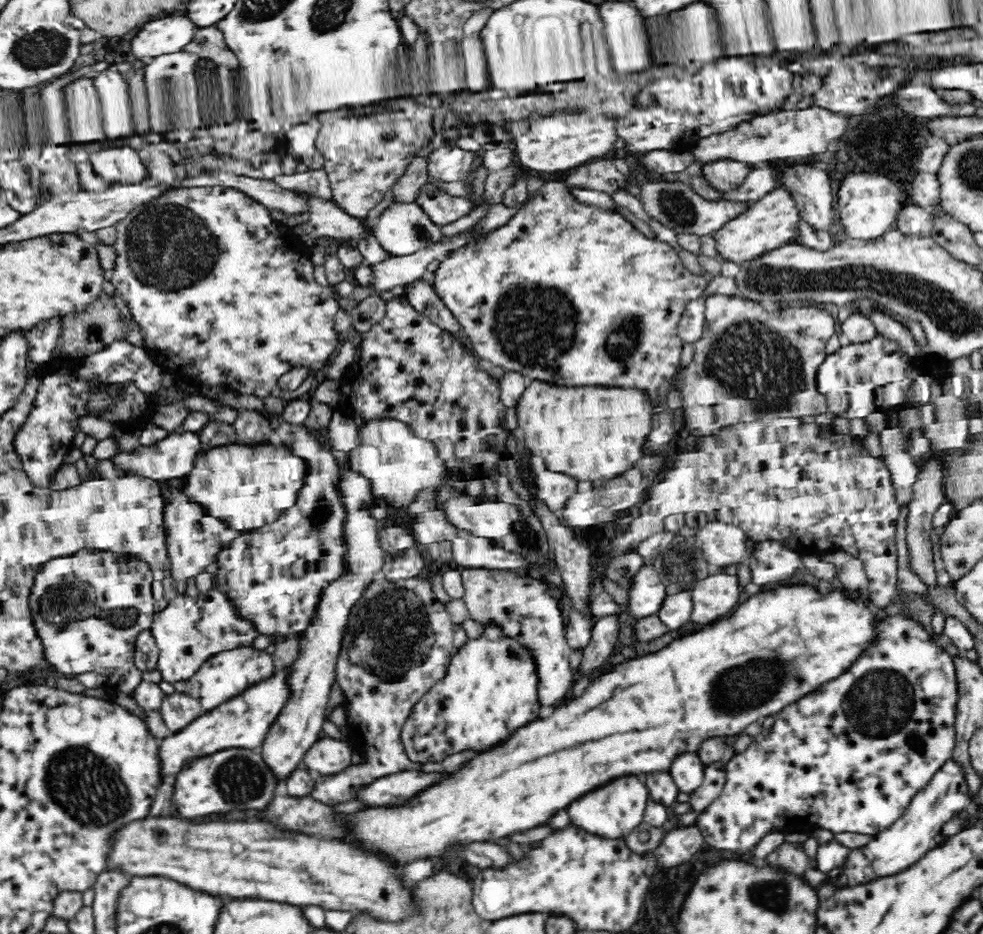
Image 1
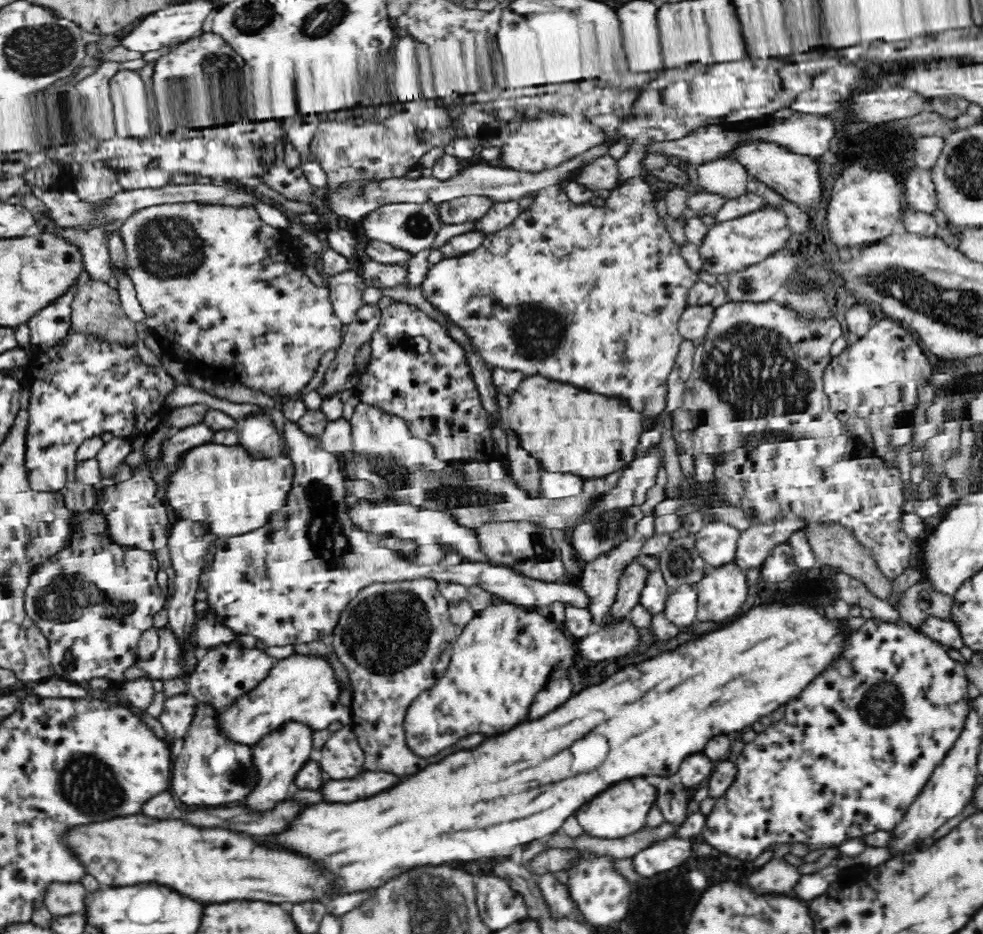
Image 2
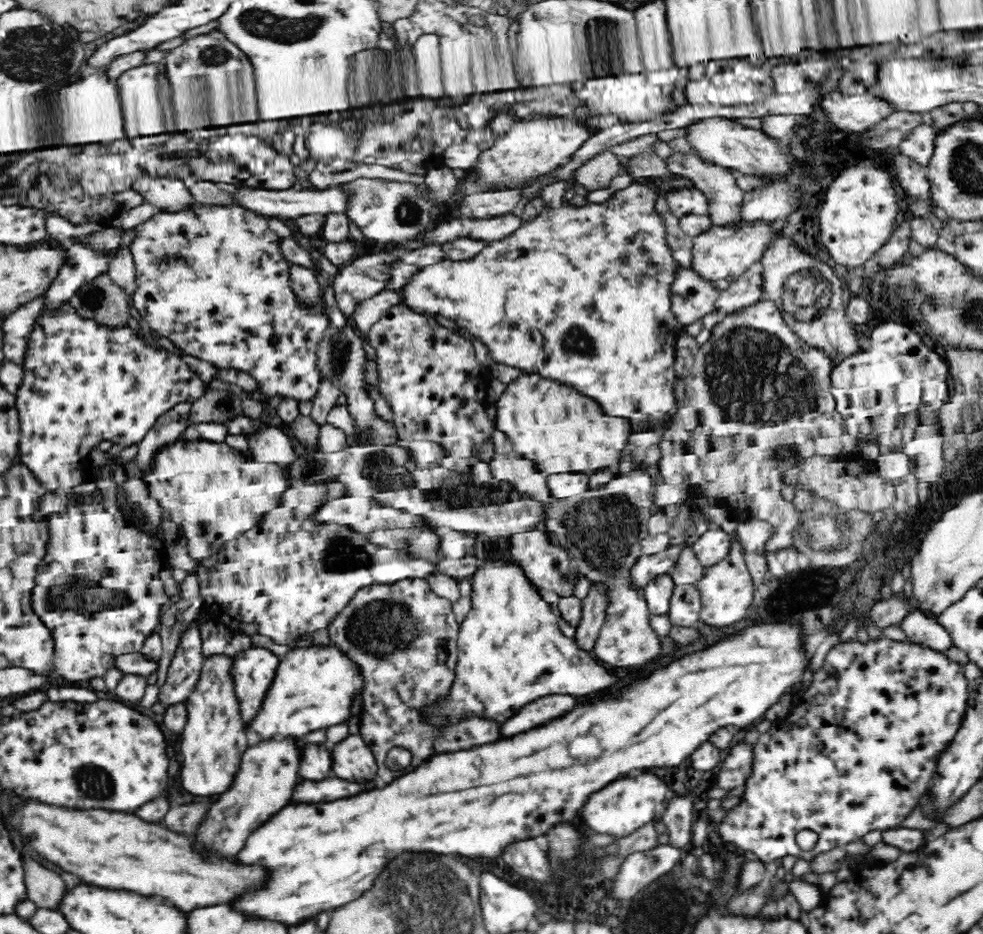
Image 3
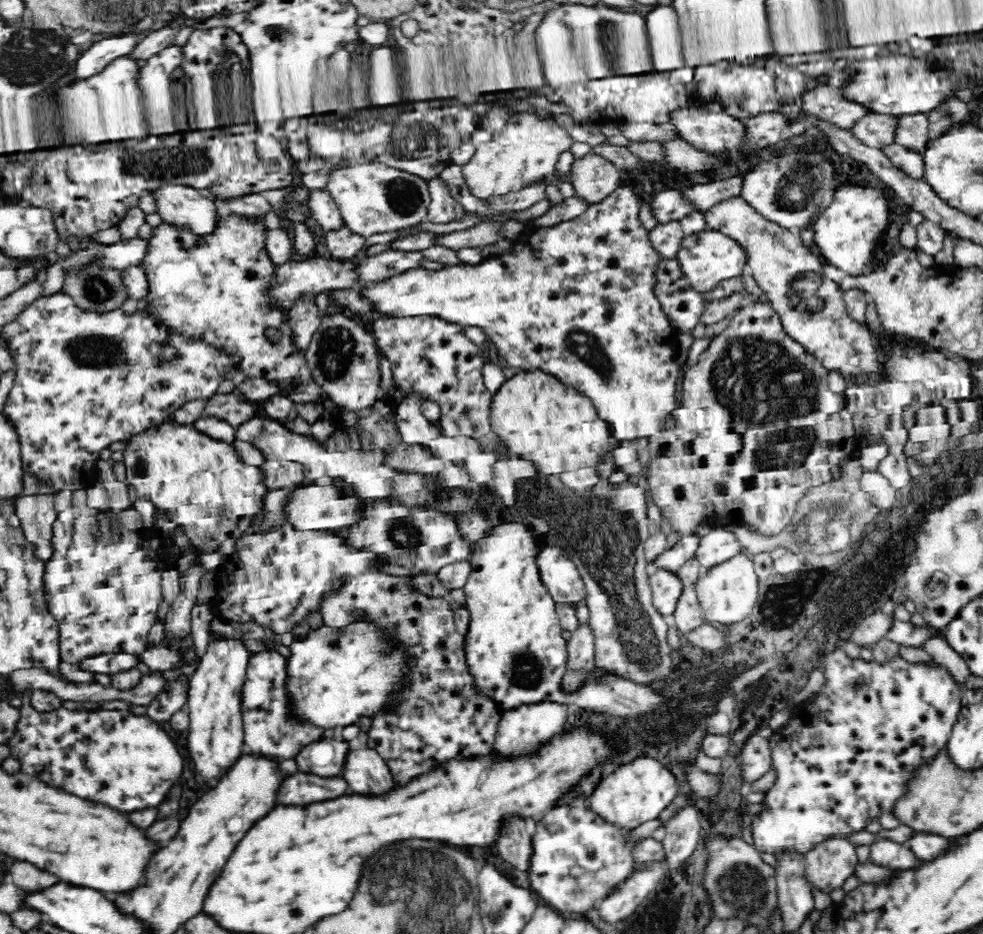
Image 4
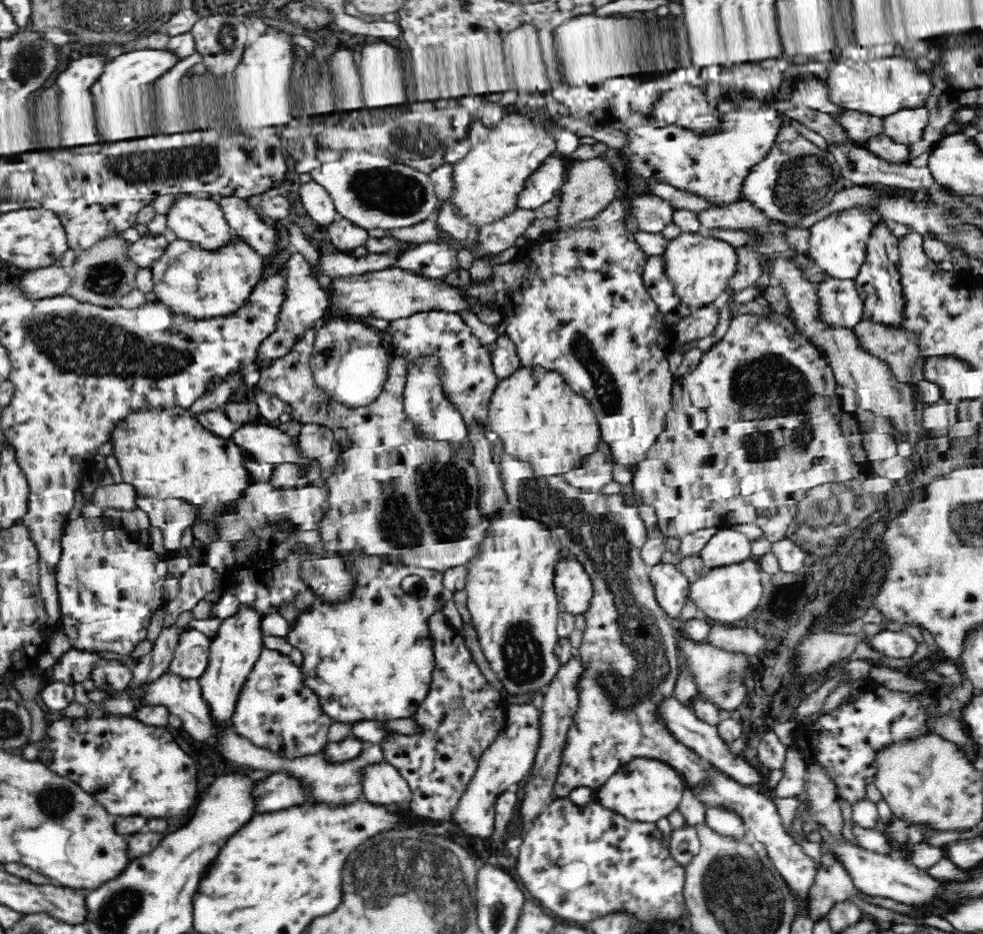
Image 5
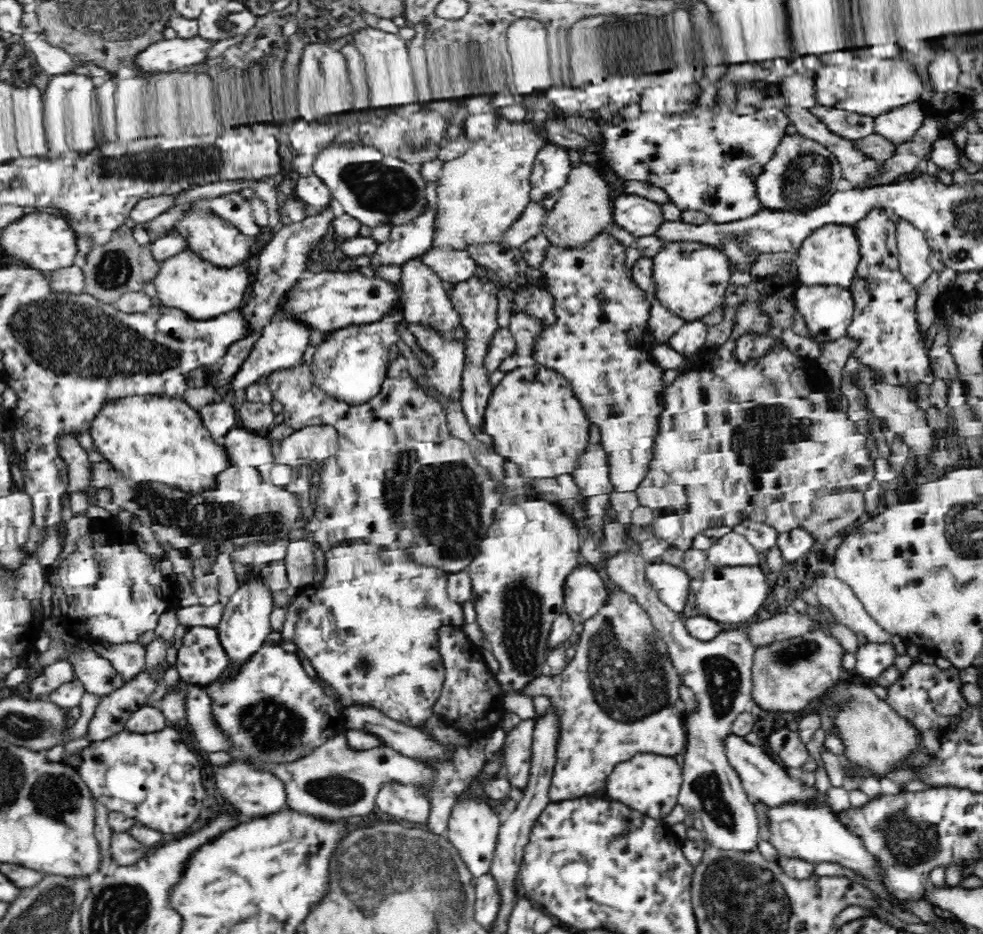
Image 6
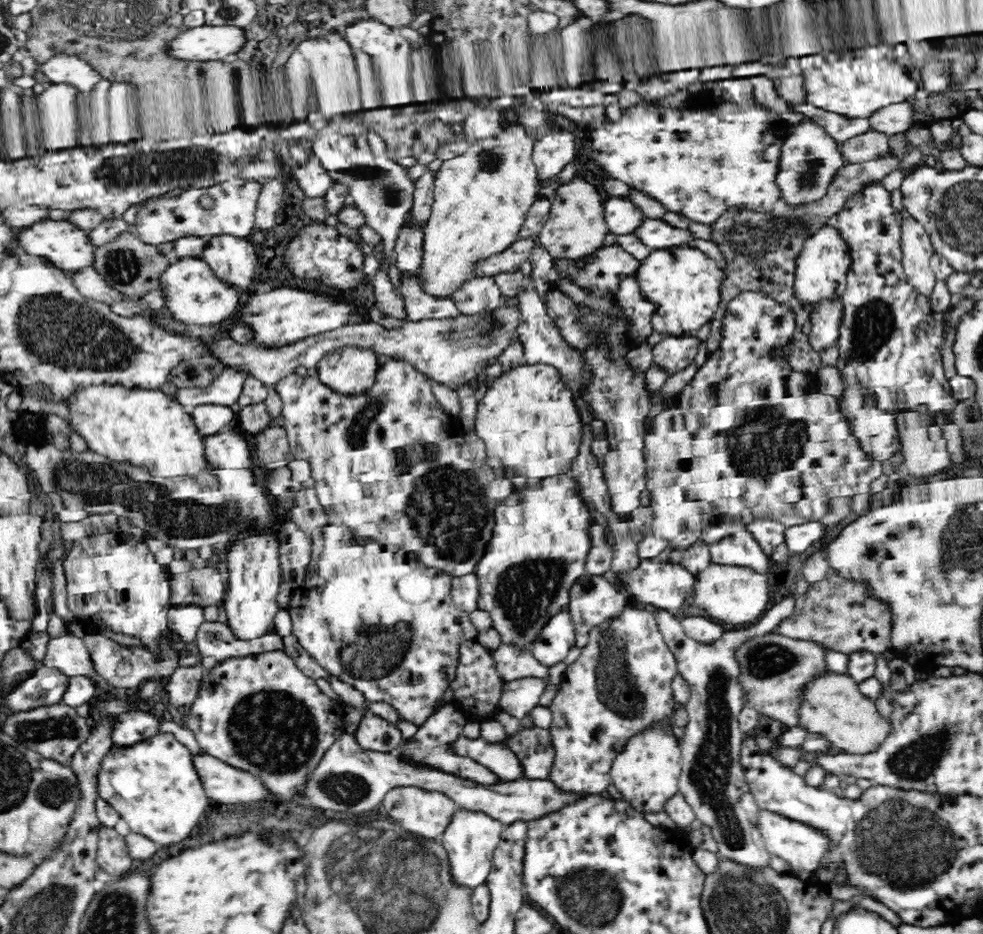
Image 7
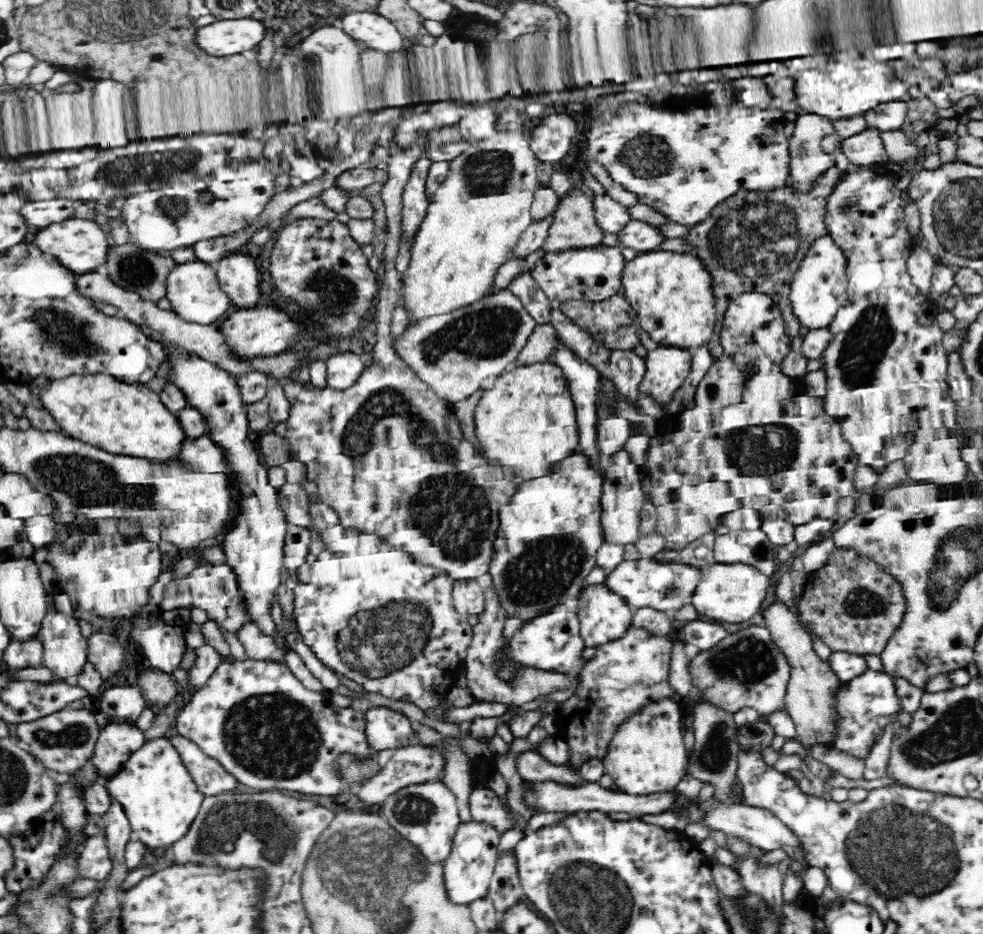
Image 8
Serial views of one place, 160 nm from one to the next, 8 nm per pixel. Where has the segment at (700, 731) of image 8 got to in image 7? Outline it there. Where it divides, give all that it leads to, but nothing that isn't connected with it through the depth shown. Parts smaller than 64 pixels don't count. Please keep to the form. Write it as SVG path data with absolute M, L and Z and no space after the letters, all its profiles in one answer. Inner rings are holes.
M788 595L772 610L766 611L750 630L725 631L714 644L702 644L688 638L675 614L651 609L668 647L675 653L678 673L690 683L691 695L686 702L689 721L683 729L683 740L680 740L682 771L679 791L686 797L695 817L711 828L719 849L716 853L718 859L729 859L758 871L770 866L772 857L757 826L760 808L750 793L741 763L741 749L747 734L740 729L738 716L747 704L737 682L739 668L733 650L748 637L775 632L778 624L792 614L794 603L794 597Z

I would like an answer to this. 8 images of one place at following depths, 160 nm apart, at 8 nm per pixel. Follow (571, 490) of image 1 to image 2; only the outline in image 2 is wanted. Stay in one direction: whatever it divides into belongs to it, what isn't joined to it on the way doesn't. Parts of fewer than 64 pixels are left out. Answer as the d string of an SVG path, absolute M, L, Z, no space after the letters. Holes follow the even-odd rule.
M540 472L540 494L549 499L568 498L582 492L584 486L582 476L572 476L565 472Z

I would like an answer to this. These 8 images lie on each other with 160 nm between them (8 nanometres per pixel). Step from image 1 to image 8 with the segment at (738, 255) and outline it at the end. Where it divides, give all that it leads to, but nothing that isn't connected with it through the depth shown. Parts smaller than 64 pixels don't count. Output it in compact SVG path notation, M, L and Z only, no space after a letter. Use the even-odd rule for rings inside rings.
M662 250L638 254L626 262L621 276L621 291L625 300L638 316L641 330L650 335L653 344L688 351L710 345L717 321L711 284L710 273L704 269L704 264L701 264L701 260L696 259L694 254L677 254Z

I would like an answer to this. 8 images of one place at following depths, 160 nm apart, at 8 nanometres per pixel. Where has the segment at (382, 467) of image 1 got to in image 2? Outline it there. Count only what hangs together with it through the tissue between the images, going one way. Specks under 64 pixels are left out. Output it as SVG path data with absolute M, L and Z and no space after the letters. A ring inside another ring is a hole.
M360 401L358 406L354 408L354 414L347 420L351 426L351 439L353 442L353 450L358 453L366 453L373 457L376 455L382 457L394 457L398 463L404 466L412 464L420 465L422 469L432 469L432 471L446 469L451 471L452 467L446 461L440 460L435 455L432 444L420 438L414 438L406 423L398 417L386 414L382 409L364 401Z

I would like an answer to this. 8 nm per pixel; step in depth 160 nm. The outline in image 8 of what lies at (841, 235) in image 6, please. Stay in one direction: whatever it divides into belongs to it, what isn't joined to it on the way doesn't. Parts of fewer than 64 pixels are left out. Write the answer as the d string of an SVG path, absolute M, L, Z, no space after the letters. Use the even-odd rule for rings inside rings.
M828 234L812 244L800 269L792 278L789 292L792 313L804 328L820 330L820 328L828 328L828 325L834 321L847 296L846 268L847 261L844 253Z

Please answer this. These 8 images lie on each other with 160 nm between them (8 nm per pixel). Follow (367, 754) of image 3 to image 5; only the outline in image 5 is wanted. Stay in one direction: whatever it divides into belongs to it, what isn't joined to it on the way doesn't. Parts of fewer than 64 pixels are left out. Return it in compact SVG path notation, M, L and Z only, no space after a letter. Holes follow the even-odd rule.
M387 762L364 768L365 798L378 806L406 808L412 802L412 790L403 776Z

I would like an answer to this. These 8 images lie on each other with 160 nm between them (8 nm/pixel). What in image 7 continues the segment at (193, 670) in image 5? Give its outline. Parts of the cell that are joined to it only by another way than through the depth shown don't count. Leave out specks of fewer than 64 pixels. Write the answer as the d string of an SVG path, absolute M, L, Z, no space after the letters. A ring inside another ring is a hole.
M223 619L202 621L197 628L194 643L200 654L200 663L204 672L208 672L216 663L231 656L245 657L272 650L284 651L284 636L276 632L276 628L250 640L236 637Z

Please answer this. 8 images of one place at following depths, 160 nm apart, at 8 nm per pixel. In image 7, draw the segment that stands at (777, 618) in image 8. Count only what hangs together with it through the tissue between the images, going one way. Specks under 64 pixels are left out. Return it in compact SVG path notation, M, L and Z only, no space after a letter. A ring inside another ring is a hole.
M824 671L812 677L799 692L798 726L810 734L822 736L826 742L848 754L876 752L888 736L889 720L880 716L873 702L858 690L858 682L844 673Z

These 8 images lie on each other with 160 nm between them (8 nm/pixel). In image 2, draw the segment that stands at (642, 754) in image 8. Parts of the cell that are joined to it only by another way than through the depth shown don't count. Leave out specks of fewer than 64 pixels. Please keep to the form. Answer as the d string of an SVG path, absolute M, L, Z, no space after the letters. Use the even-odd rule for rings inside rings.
M644 778L624 780L600 792L594 800L584 804L584 808L580 808L574 815L578 816L578 822L584 827L585 832L592 836L611 839L624 838L630 834L636 834L638 830L647 826L647 816L656 802L656 796L656 787L650 786Z

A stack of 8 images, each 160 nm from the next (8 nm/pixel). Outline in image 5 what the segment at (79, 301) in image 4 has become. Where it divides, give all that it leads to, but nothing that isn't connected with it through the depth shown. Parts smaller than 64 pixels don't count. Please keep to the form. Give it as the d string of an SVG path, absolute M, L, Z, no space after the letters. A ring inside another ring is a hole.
M114 233L109 238L97 242L93 248L79 252L78 259L71 269L74 283L70 286L68 294L75 296L78 301L96 306L118 307L123 295L136 289L136 278L141 270L141 267L129 256L131 244L119 233Z

